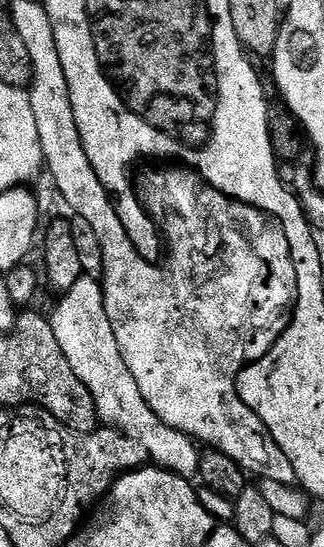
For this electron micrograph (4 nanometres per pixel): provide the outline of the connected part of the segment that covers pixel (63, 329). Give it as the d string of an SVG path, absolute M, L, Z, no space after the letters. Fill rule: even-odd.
M81 282L58 297L59 305L55 313L50 313L49 319L53 326L53 334L57 334L57 342L61 342L61 350L71 352L69 366L73 366L73 374L85 382L89 394L99 405L99 418L106 427L116 428L126 436L137 438L141 446L145 446L148 457L158 467L175 472L179 476L195 478L199 475L200 445L190 436L183 440L175 440L178 432L173 426L161 422L153 410L139 396L135 381L122 378L123 359L120 350L111 352L111 336L113 326L103 328L105 315L105 298L102 296L101 304L95 304L95 282ZM159 424L167 425L169 432L159 432Z

